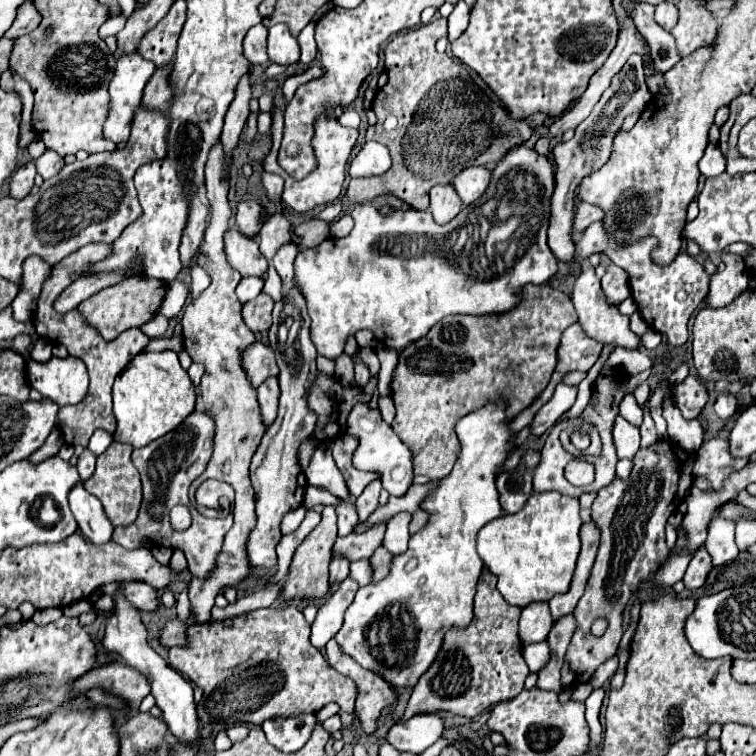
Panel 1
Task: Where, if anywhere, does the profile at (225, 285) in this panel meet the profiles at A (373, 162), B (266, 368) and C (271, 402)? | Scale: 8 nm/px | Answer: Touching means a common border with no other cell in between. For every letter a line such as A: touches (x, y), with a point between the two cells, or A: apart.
A: apart
B: touches (241, 367)
C: touches (259, 408)

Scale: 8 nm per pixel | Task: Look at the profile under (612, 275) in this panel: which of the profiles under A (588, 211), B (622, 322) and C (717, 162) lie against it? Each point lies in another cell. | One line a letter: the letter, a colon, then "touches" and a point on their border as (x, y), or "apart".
A: apart
B: touches (605, 295)
C: apart

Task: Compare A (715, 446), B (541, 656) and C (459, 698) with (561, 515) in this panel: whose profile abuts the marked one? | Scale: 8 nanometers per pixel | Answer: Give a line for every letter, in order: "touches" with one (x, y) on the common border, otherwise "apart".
A: apart
B: apart
C: touches (498, 590)

